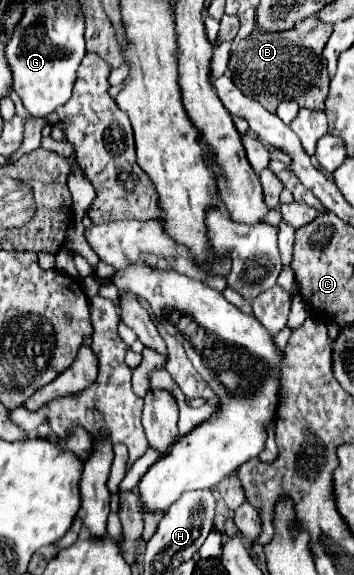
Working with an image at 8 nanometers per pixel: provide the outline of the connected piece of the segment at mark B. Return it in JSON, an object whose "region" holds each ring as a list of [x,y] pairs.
{"region":[[[315,16],[305,18],[291,30],[263,32],[255,30],[243,38],[231,52],[229,70],[235,86],[249,98],[261,102],[269,112],[275,112],[277,102],[295,100],[301,108],[323,110],[329,88],[325,60],[321,52],[333,32],[331,24],[321,24]]]}

